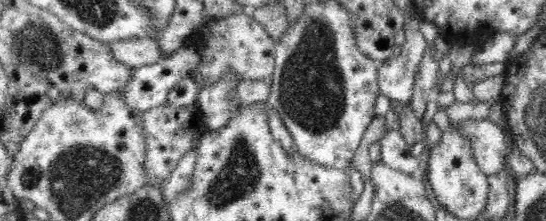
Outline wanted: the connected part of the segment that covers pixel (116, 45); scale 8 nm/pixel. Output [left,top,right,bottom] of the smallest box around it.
[109,38,167,69]

